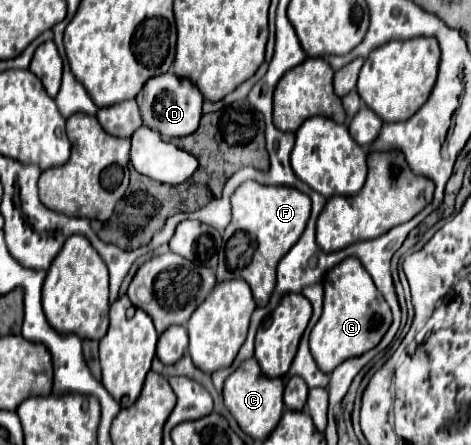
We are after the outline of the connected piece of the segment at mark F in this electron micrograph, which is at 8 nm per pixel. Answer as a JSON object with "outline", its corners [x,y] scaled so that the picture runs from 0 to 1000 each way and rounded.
{"outline":[[[539,404],[518,409],[497,436],[493,436],[493,499],[484,503],[480,521],[476,521],[476,553],[501,553],[501,557],[531,557],[535,571],[527,571],[531,562],[505,571],[505,598],[493,607],[493,598],[484,602],[501,625],[514,625],[531,638],[539,674],[548,688],[565,688],[573,674],[573,661],[586,643],[586,593],[590,584],[628,548],[628,539],[637,535],[637,526],[650,512],[650,499],[658,490],[658,445],[650,436],[641,436],[628,422],[607,422],[607,418],[561,418],[548,413]]]}

